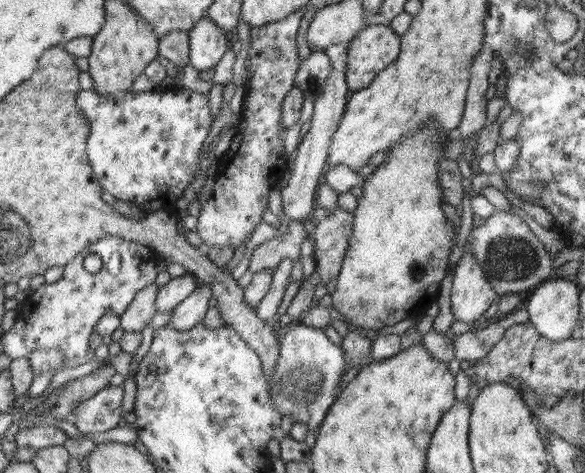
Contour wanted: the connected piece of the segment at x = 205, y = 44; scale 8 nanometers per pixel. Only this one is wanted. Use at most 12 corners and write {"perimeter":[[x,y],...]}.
{"perimeter":[[201,17],[189,29],[189,60],[198,72],[214,69],[226,33]]}

